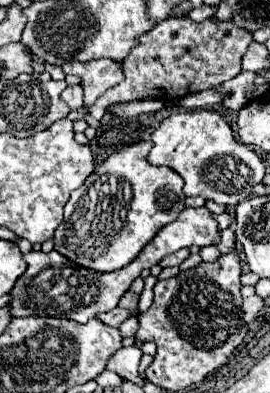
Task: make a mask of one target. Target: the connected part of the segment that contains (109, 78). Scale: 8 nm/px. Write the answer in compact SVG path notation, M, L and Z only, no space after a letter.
M98 58L90 62L70 62L62 65L66 74L80 76L80 86L84 88L84 104L92 106L98 96L102 96L108 88L116 86L124 74L122 66L116 60L110 58Z

